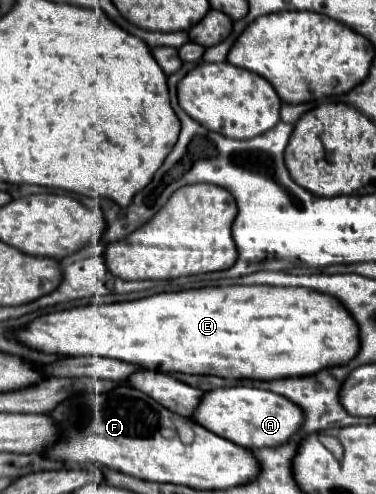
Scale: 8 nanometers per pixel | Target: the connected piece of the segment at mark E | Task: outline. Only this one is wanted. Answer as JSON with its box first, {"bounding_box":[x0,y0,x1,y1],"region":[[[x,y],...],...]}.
{"bounding_box":[16,286,360,380],"region":[[[218,286],[184,292],[154,294],[134,302],[104,306],[80,306],[36,318],[30,326],[16,330],[16,340],[48,354],[64,356],[106,356],[138,364],[154,372],[182,372],[220,376],[230,380],[280,380],[312,376],[324,368],[346,366],[360,350],[360,332],[356,320],[330,294],[310,288],[278,286]]]}

